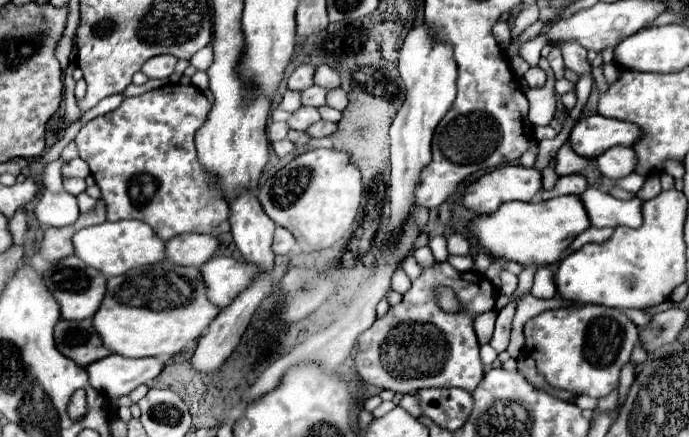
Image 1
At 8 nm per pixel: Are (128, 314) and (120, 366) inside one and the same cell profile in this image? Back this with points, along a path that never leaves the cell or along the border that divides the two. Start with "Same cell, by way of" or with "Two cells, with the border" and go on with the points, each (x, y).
Two cells, with the border (111, 354), (119, 353), (120, 355), (125, 355), (133, 358), (163, 357), (166, 359)

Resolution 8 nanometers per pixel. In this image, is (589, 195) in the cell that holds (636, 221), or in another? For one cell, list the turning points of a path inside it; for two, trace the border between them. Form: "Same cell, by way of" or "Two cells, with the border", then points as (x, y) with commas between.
Same cell, by way of (613, 205)

